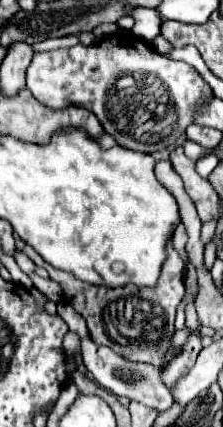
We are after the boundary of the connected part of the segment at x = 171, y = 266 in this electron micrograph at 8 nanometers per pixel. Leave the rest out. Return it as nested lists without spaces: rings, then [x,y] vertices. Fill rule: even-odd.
[[[171,240],[167,242],[167,260],[163,262],[157,290],[153,288],[153,294],[157,292],[157,296],[151,296],[151,302],[145,302],[141,298],[139,288],[135,284],[127,284],[121,288],[95,286],[95,284],[89,284],[89,282],[75,278],[71,272],[55,270],[31,246],[25,246],[23,254],[27,254],[37,266],[45,268],[49,272],[51,280],[61,284],[61,288],[65,292],[65,300],[87,320],[89,336],[95,344],[115,348],[117,352],[121,352],[121,356],[125,356],[127,360],[133,360],[133,362],[149,362],[153,366],[163,364],[163,354],[167,352],[167,346],[169,346],[171,336],[173,336],[175,310],[185,296],[185,282],[183,282],[185,262],[179,256],[179,252],[173,248]],[[155,330],[157,330],[157,344],[151,344],[145,340],[145,336],[155,332]]]

